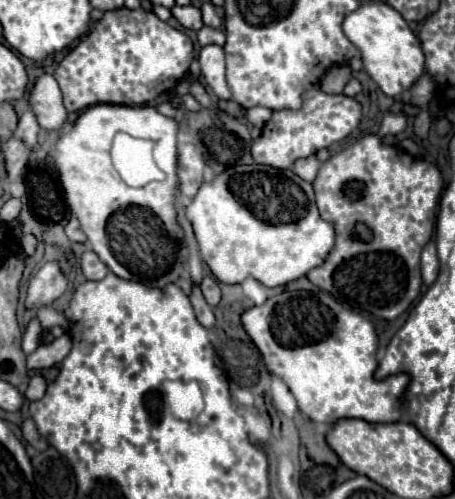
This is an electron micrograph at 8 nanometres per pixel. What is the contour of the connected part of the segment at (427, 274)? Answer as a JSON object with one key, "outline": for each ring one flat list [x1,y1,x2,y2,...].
{"outline":[[429,242,423,248,423,254,421,254,421,276,423,276,423,282,427,286,431,286,435,282,435,278,437,278,437,272,439,272,437,248,435,248,435,242]]}

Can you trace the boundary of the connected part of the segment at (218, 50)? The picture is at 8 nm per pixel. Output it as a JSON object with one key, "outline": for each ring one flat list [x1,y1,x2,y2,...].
{"outline":[[209,44,203,46,199,52,199,64,201,64,201,74,205,78,205,82,211,86,211,90,223,98,229,100,231,98,231,88,227,84,227,76,225,76,225,54,223,48,217,44]]}

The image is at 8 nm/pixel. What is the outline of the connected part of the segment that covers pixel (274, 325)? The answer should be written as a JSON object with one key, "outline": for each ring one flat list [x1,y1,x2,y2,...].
{"outline":[[283,292,269,298,263,306,255,306,241,316,247,334,257,344,269,372,279,374,293,392,299,410,313,422,337,424,341,418,361,418,367,422,397,422,403,416,403,396,407,394,409,376,399,372,383,380,375,380,377,368,377,334,369,318,343,308,331,294,325,292]]}

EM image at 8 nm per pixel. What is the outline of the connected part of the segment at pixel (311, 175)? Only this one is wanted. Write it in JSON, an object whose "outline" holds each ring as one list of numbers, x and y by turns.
{"outline":[[309,156,309,158,297,160,297,162,295,162,295,166,293,166,293,172,295,172,297,176,301,176,303,180,313,182,313,180,317,178,319,166,321,166,321,162,317,160,317,156]]}

